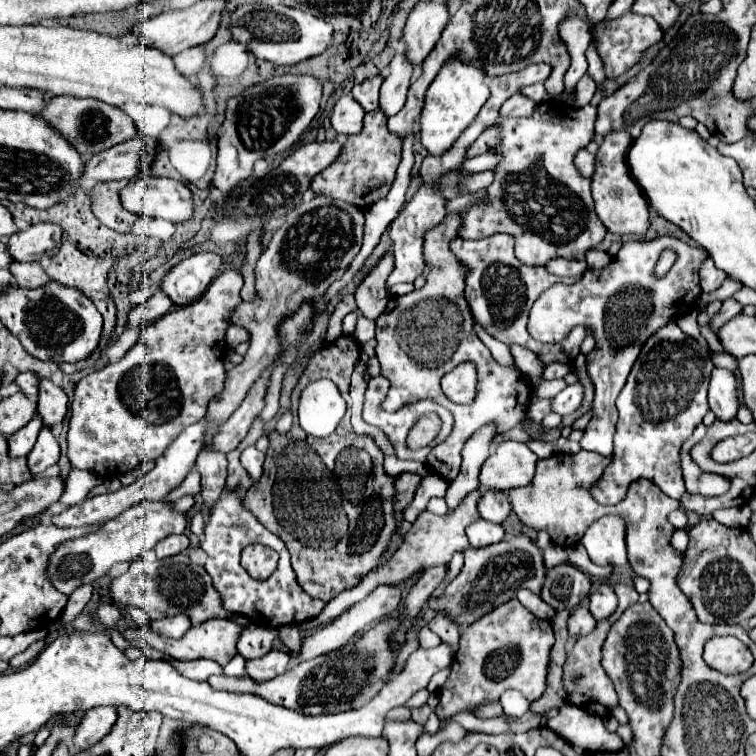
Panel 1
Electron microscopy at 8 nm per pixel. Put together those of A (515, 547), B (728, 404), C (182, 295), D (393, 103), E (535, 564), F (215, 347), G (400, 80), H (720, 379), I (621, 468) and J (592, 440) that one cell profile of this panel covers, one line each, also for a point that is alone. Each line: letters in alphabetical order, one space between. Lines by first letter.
A E
B H
C
D G
F
I
J

